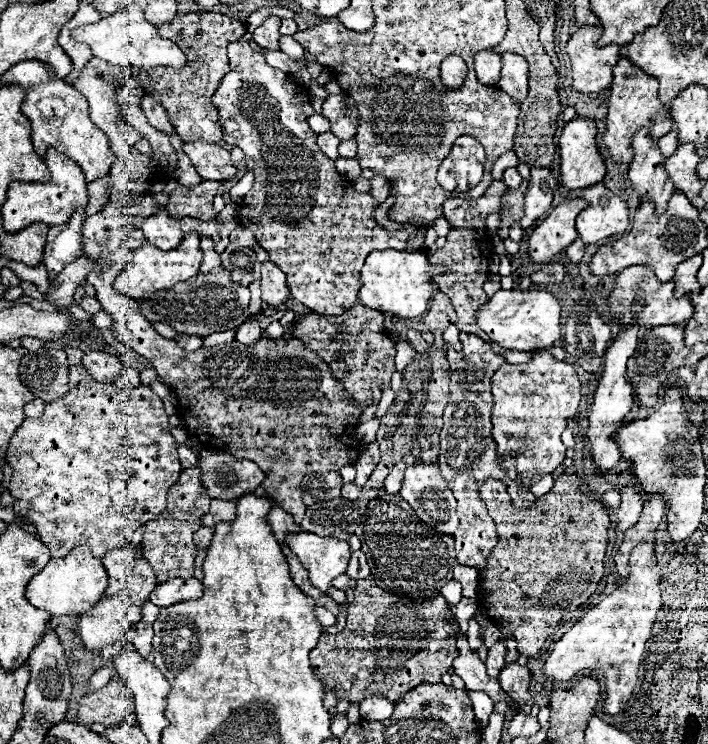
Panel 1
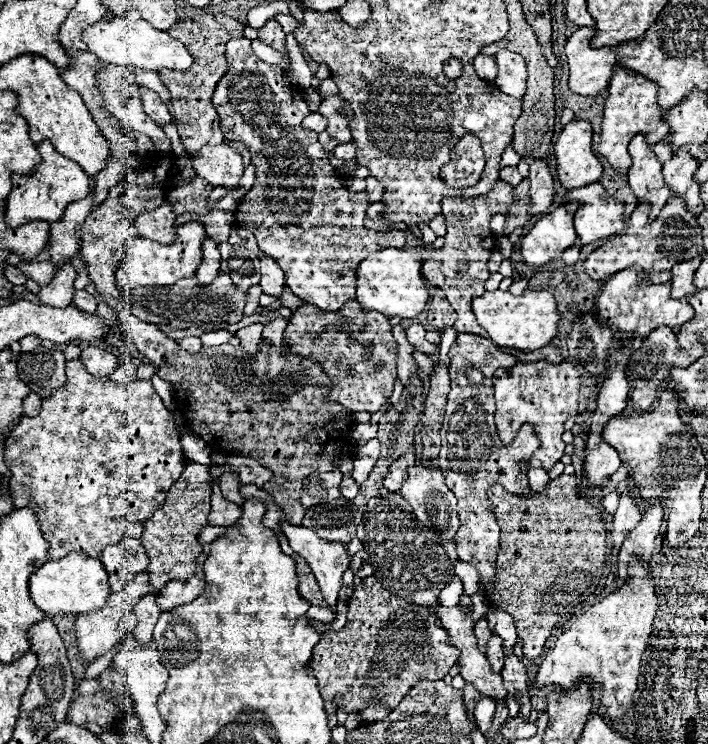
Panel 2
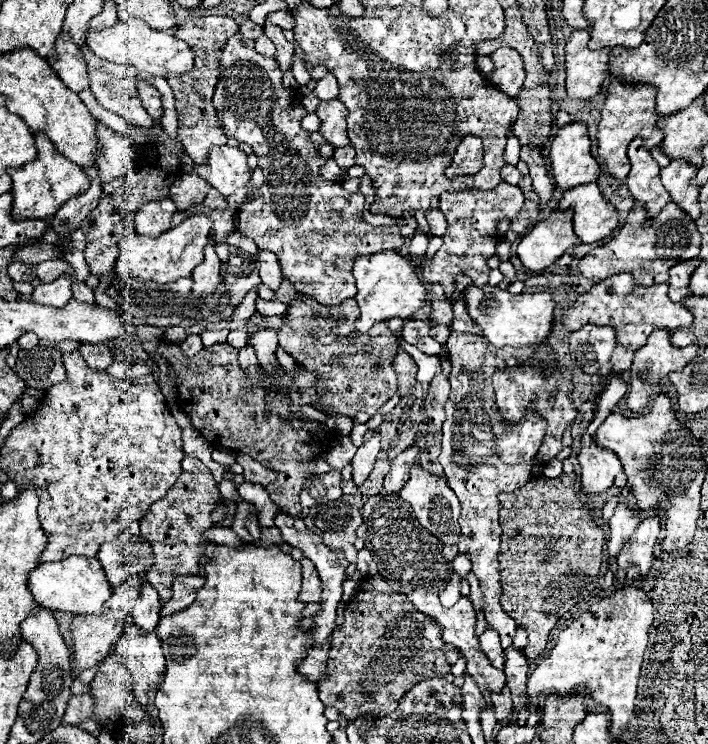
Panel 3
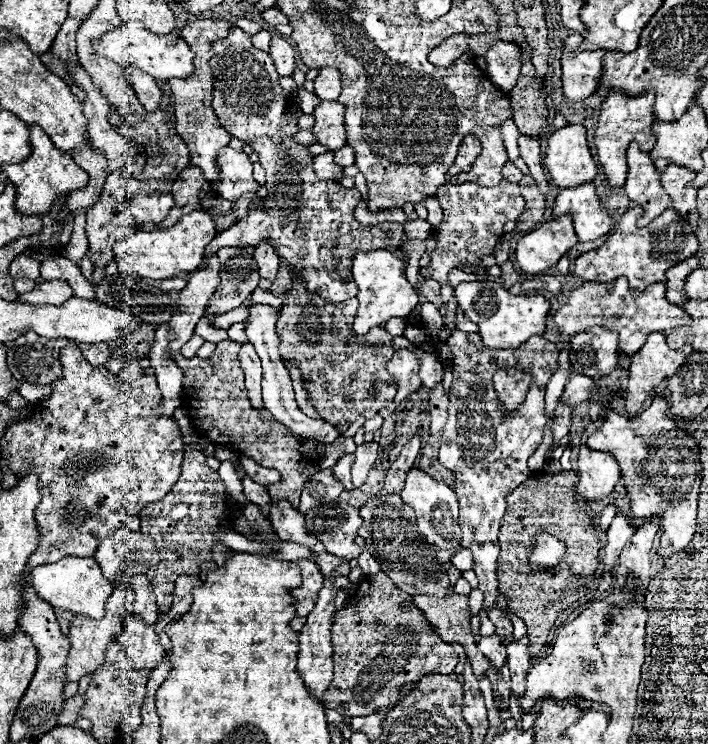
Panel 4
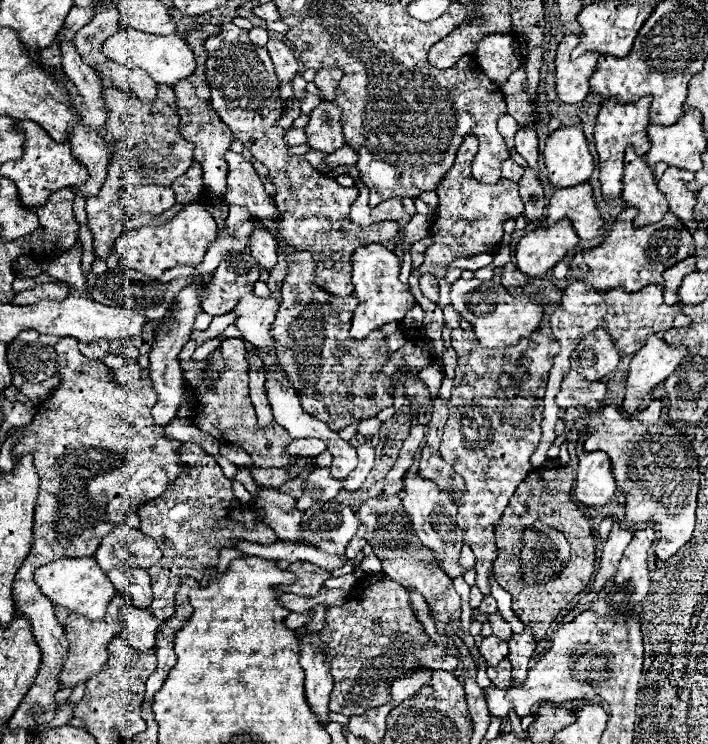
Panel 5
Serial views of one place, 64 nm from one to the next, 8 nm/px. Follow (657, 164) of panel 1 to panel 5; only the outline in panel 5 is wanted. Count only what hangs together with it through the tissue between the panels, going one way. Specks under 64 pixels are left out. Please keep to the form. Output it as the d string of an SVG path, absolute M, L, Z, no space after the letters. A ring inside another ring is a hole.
M626 148L622 184L622 198L628 206L638 208L634 228L654 224L668 212L666 196L662 196L662 192L658 190L652 168L646 164L644 156L638 156L634 152L634 148Z

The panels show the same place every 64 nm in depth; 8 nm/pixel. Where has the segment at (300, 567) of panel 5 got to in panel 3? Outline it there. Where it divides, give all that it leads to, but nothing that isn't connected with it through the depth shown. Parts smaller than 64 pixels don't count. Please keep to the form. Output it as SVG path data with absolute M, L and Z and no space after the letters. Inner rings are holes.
M302 558L300 564L302 564L302 590L298 594L298 600L306 602L306 604L310 604L310 602L320 604L322 602L322 598L320 598L322 584L320 584L320 578L316 576L316 568L308 558Z

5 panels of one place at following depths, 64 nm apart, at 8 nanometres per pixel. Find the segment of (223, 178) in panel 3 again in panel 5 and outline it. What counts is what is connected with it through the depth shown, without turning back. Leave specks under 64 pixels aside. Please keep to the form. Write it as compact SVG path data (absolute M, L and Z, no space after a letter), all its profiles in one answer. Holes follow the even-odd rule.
M228 150L224 154L224 160L228 164L228 186L224 200L228 204L238 204L248 208L248 212L254 218L260 218L272 234L276 232L276 206L274 200L264 192L262 178L256 174L252 162L248 162L242 154L236 154Z

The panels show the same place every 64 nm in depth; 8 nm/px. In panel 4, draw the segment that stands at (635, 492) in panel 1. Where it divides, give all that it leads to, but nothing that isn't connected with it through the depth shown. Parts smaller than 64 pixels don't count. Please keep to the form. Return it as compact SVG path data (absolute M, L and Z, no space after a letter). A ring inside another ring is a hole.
M616 514L608 532L606 532L606 546L604 546L604 572L612 570L614 564L618 562L618 556L622 552L622 548L626 546L626 542L630 542L630 538L636 532L636 524L632 518L624 516L624 514Z

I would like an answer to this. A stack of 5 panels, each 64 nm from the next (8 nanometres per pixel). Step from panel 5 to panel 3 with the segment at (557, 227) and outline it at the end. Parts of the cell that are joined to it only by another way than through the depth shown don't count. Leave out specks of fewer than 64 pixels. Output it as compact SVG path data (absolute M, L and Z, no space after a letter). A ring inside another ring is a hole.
M572 208L552 212L520 238L518 258L528 270L540 272L554 264L568 248L580 244L572 230Z

